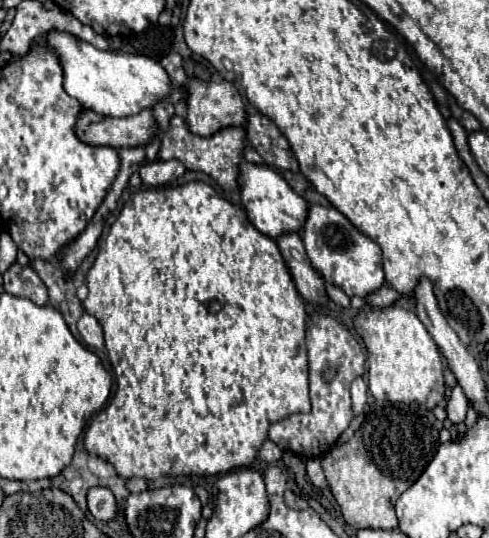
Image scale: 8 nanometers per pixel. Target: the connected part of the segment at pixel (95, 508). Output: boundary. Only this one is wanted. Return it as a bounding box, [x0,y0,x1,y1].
[86,486,116,522]

